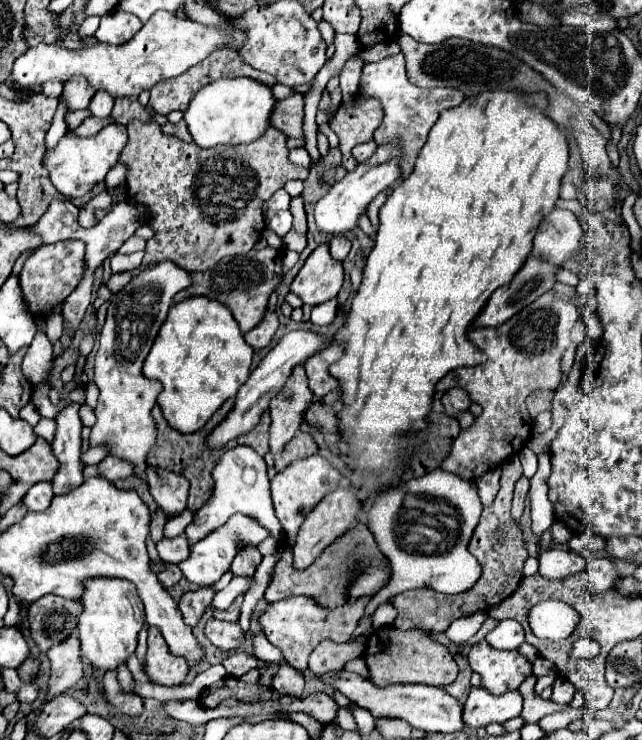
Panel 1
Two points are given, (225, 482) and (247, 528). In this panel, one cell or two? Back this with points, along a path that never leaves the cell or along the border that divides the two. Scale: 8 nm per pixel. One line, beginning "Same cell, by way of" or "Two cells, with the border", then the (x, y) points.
Two cells, with the border (190, 546), (204, 539), (206, 535), (215, 531), (218, 527), (225, 525), (228, 519), (235, 514), (253, 517), (261, 526), (269, 529), (271, 535)

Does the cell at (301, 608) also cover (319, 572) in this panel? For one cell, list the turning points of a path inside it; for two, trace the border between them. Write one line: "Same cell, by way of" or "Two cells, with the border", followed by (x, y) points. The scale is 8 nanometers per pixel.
Two cells, with the border (270, 604), (282, 599), (292, 598), (294, 595), (305, 595), (307, 598), (313, 598), (321, 606), (329, 608), (345, 605), (351, 602), (351, 600)

